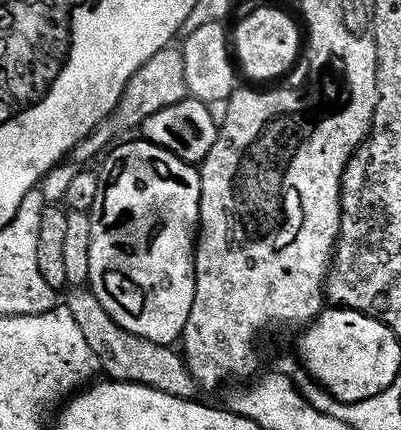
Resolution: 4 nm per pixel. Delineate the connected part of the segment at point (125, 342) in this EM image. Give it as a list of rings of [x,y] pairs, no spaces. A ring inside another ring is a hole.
[[[77,286],[68,291],[65,308],[73,314],[74,320],[81,327],[89,348],[97,353],[102,373],[115,382],[137,383],[139,386],[151,387],[165,391],[167,395],[179,399],[194,399],[201,387],[187,368],[183,356],[172,347],[153,344],[152,341],[137,337],[119,324],[102,308],[90,287]]]

